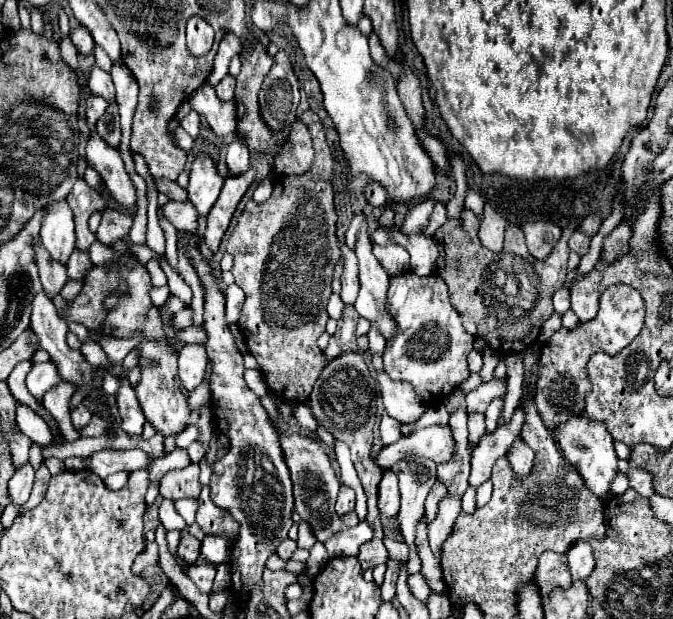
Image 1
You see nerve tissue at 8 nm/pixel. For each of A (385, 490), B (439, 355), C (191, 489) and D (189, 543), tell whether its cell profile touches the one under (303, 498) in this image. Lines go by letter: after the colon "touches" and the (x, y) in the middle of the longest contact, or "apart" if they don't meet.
A: apart
B: apart
C: apart
D: apart

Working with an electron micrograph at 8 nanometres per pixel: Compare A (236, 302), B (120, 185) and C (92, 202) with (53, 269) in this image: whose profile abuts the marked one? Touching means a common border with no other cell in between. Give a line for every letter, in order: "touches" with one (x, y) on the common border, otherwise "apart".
A: apart
B: apart
C: apart

